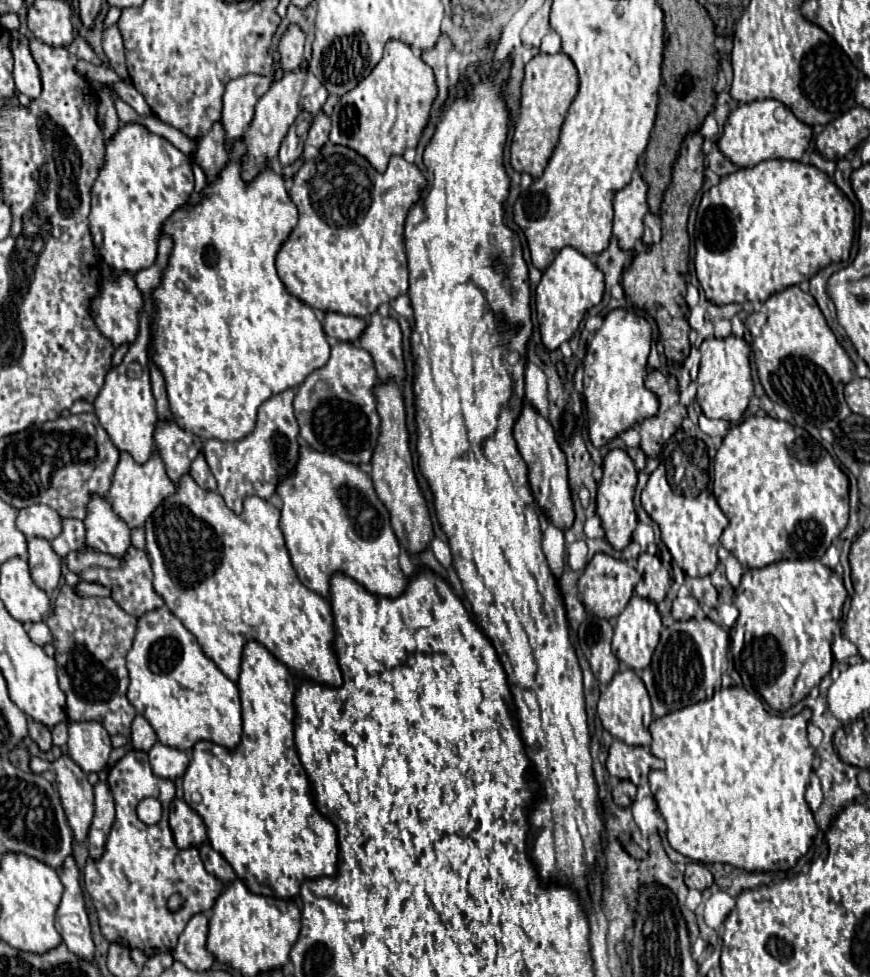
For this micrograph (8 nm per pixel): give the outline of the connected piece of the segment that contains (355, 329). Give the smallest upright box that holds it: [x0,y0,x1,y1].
[324,312,366,342]

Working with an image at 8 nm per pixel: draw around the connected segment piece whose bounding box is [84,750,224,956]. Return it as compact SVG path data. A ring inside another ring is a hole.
M130 750L120 762L116 762L108 774L108 786L116 802L116 820L112 824L104 856L98 862L88 860L84 872L84 884L96 906L100 930L108 942L138 948L146 956L172 952L188 920L194 914L210 912L224 886L204 870L198 850L180 850L174 844L168 814L170 804L176 798L176 788L174 782L152 774L146 752ZM148 796L158 798L164 808L162 820L154 826L144 824L136 814L138 802ZM174 892L182 894L186 902L178 912L170 912L166 908L166 900Z

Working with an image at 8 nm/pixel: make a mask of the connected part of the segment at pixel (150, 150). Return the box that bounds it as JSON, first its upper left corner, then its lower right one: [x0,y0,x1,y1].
[90,124,194,274]

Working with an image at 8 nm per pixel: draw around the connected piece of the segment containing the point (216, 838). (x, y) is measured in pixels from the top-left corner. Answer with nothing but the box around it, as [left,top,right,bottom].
[184,642,338,900]

